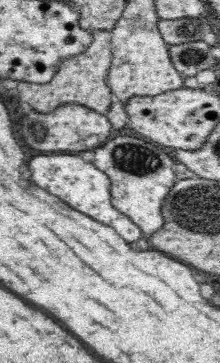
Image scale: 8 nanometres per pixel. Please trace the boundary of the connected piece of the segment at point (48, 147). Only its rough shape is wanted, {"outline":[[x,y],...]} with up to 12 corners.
{"outline":[[66,103],[31,110],[23,141],[41,151],[87,151],[109,141],[107,117]]}

